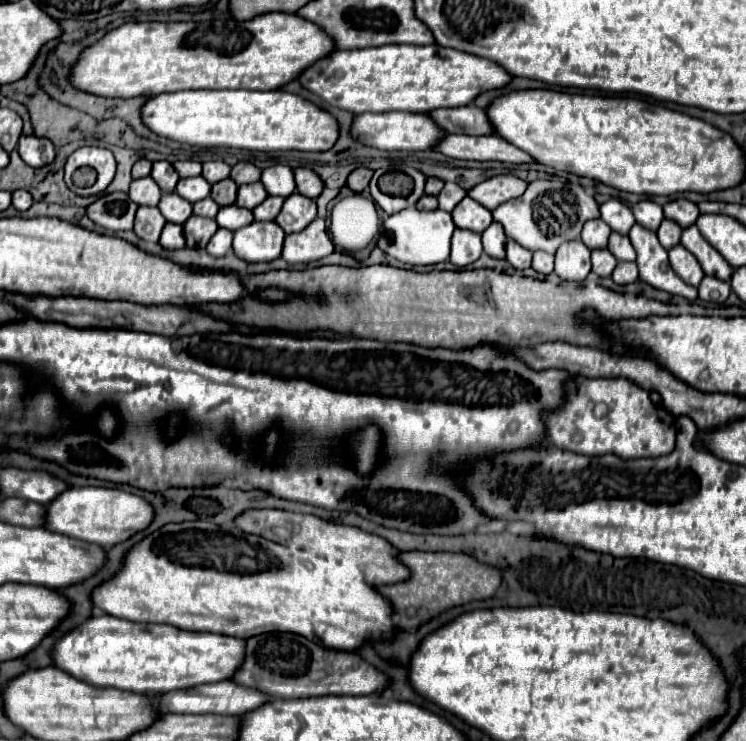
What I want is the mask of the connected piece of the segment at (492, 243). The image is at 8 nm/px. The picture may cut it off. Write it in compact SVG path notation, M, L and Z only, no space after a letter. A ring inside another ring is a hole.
M492 223L484 233L482 233L482 245L484 253L494 257L494 259L504 259L506 255L506 233L500 223Z

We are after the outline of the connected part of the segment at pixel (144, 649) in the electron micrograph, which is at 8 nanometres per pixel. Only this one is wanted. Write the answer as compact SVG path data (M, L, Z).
M108 614L94 616L82 624L80 629L64 635L54 647L56 667L68 671L76 679L82 679L94 687L116 687L134 693L168 693L190 689L204 683L216 683L232 679L242 667L246 641L220 633L198 633L184 631L172 625L158 623L134 623Z

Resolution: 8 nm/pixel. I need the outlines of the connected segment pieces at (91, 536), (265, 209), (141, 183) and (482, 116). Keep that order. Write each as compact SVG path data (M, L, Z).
M72 487L48 505L44 527L110 549L150 527L154 515L156 515L154 507L146 499L132 495L128 491L104 489L104 487Z
M268 197L268 199L264 199L264 203L260 203L260 207L256 207L252 211L254 219L256 221L274 221L276 215L280 213L280 209L282 209L282 203L284 203L282 197Z
M152 177L134 179L130 183L130 199L138 205L158 205L160 197L162 197L162 191Z
M466 105L466 107L456 107L456 109L436 109L428 115L432 115L432 119L448 133L464 133L464 135L494 133L494 127L486 111L476 105Z

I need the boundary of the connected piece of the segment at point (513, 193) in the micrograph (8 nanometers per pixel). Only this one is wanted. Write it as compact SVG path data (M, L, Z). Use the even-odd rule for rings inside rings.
M498 175L492 179L486 179L484 183L476 185L468 191L468 197L484 205L488 211L494 211L498 205L520 197L526 191L528 183L514 177L514 175Z

